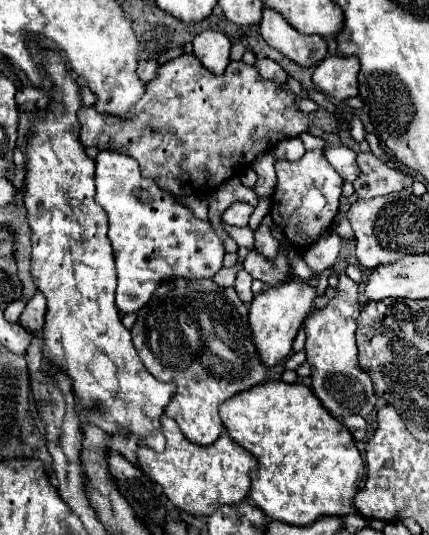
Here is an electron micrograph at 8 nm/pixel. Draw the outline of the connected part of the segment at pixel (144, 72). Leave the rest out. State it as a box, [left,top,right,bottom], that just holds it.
[138,60,158,82]

